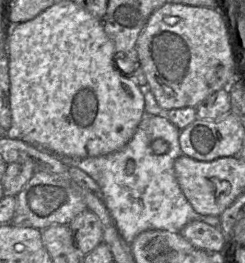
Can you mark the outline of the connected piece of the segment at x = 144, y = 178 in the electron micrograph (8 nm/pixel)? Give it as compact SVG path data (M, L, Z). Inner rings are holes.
M144 112L133 137L120 150L97 157L60 157L65 164L80 168L98 183L101 198L120 235L128 244L147 230L179 233L191 221L201 221L220 229L219 217L195 212L178 184L174 162L183 154L179 143L180 132L165 115ZM158 138L169 144L165 154L157 155L152 152L151 143Z

